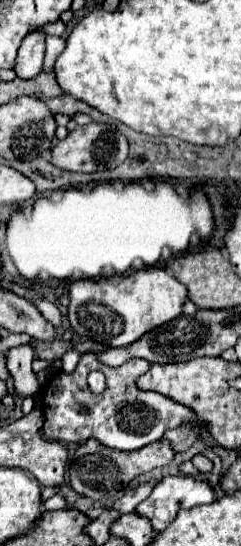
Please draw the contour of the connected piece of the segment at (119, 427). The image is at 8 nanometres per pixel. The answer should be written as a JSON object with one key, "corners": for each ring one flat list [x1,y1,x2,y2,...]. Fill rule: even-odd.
{"corners":[[93,352,81,354,81,360,73,374,63,374,63,372,55,374,55,378,53,380,49,378,49,382,41,390,43,416,45,416,43,434,49,440,65,442,65,444,69,442,81,444,93,438,93,440,99,440,107,448,131,452,131,450,139,450,147,444,161,440,165,430,177,428,179,424,193,424,195,428,199,428,197,438,209,440,211,432,209,432,207,422,199,420,199,416,195,416,191,408,181,406,179,402,163,394,143,392,135,386,137,366,149,366,149,362,141,358,133,358,133,360,127,360,119,368,111,368,103,364],[93,370,101,370,107,378,107,390,103,390,101,394,93,394,87,386,87,374],[81,406,85,406,89,412,81,414]]}

